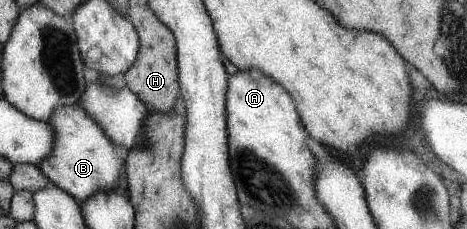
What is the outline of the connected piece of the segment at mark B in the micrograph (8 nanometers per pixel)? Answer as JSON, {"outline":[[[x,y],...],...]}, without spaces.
{"outline":[[[81,105],[60,106],[47,122],[55,133],[55,147],[38,166],[56,187],[64,189],[80,203],[101,189],[117,185],[127,188],[127,178],[123,176],[124,162],[115,154],[115,148],[104,129]]]}

